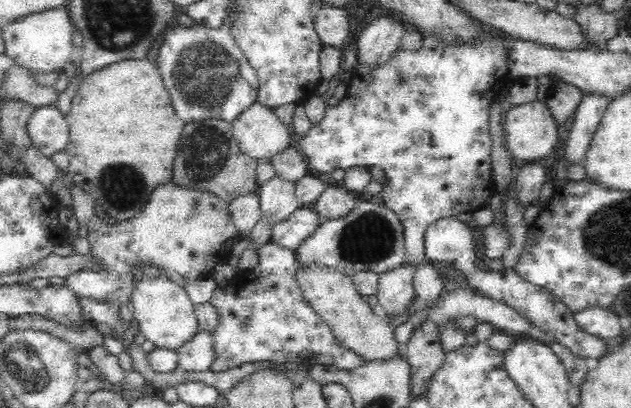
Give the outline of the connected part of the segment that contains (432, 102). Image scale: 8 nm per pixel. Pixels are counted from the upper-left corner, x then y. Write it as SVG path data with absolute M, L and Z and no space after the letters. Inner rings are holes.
M416 27L413 29L416 35L420 35L420 45L414 51L406 51L399 48L390 55L388 61L380 64L358 62L354 71L351 73L351 81L348 90L336 106L329 106L326 114L320 123L314 124L310 132L304 139L296 142L298 149L308 157L311 167L320 173L328 173L332 168L342 167L342 169L350 169L353 167L378 167L384 171L388 178L388 185L384 187L378 197L378 200L398 214L398 218L402 222L403 227L403 246L404 255L402 256L401 266L415 268L417 264L427 259L425 250L425 231L427 227L434 223L435 219L442 216L458 215L464 212L474 212L486 205L495 194L494 179L492 178L492 137L490 136L490 107L492 103L502 97L504 92L504 83L508 81L510 76L511 54L513 53L502 39L488 30L478 30L470 34L462 41L447 41L438 30L421 29Z

